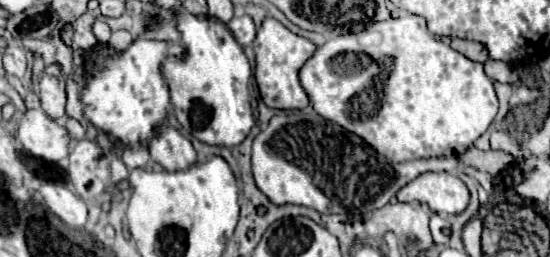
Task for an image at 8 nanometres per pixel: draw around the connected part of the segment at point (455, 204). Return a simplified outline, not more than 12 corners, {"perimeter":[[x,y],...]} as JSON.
{"perimeter":[[424,172],[398,192],[434,212],[468,206],[466,184],[448,172]]}

